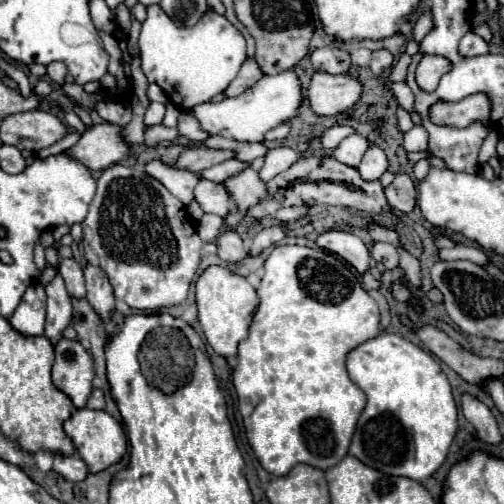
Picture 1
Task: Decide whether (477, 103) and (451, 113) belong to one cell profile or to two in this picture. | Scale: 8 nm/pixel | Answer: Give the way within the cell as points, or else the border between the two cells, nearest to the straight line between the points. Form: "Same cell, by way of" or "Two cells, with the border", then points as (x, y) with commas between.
Same cell, by way of (464, 106)

